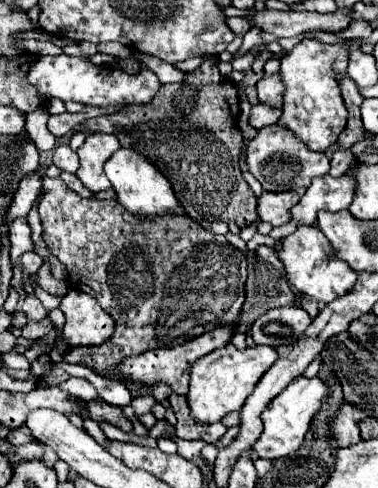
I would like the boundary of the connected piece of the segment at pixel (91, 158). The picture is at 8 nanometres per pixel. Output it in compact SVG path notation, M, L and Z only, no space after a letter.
M92 133L86 137L84 145L78 149L80 167L78 167L78 179L94 193L110 189L110 181L104 175L104 163L106 159L120 147L118 139L114 135L106 133Z

